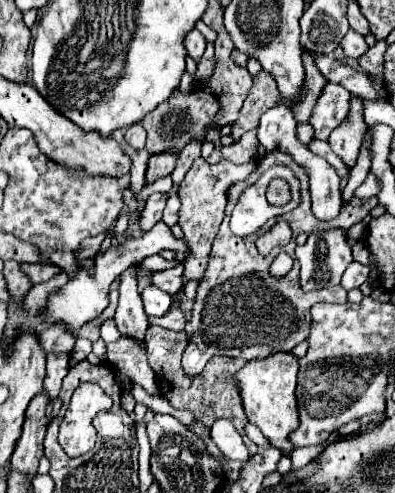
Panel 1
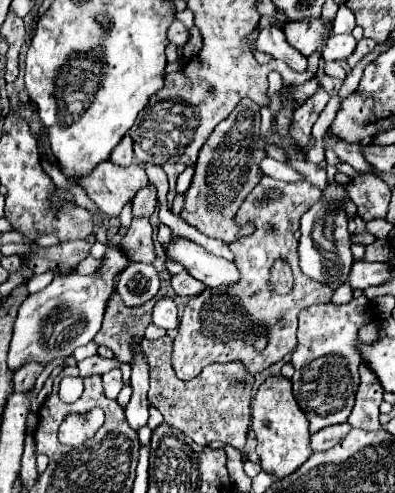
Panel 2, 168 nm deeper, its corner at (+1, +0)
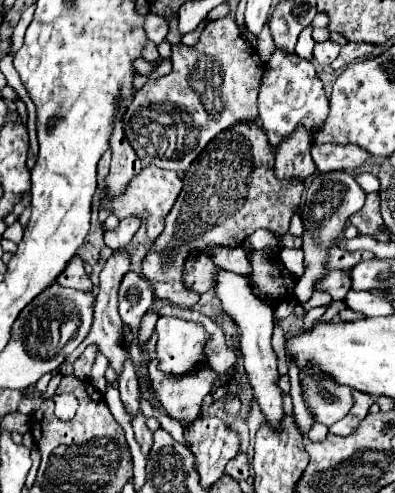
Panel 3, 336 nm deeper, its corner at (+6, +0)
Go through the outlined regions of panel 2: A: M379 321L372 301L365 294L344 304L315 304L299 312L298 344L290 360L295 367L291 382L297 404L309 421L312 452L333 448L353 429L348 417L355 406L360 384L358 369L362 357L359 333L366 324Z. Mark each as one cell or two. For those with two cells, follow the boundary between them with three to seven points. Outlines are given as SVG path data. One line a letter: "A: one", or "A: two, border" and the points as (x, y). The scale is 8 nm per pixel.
A: two, border (347, 422), (324, 426), (315, 433), (310, 434)

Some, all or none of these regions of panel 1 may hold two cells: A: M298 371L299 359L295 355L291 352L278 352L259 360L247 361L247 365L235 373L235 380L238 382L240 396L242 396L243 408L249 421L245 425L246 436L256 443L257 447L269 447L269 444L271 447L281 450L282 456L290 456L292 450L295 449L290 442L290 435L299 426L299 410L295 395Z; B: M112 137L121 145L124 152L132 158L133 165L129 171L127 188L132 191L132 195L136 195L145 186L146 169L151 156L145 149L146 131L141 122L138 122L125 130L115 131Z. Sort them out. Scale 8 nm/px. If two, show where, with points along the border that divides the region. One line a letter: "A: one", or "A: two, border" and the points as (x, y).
A: two, border (248, 422), (253, 424), (269, 443)
B: two, border (124, 130), (122, 138), (129, 146), (136, 150), (144, 149)

